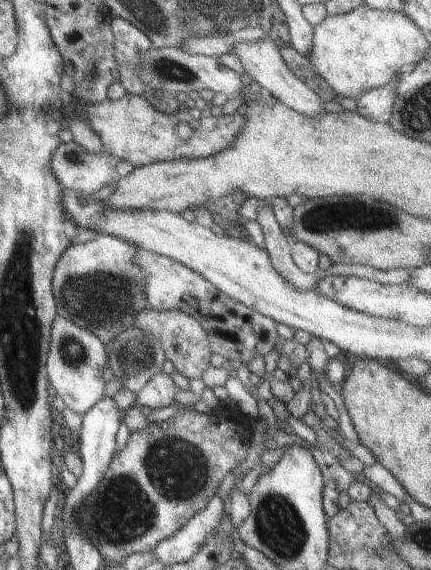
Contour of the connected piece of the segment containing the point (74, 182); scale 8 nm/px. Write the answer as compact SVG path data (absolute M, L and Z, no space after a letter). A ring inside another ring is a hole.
M72 141L54 148L48 166L63 189L84 193L94 193L117 178L115 168L108 165L106 152L92 154Z

